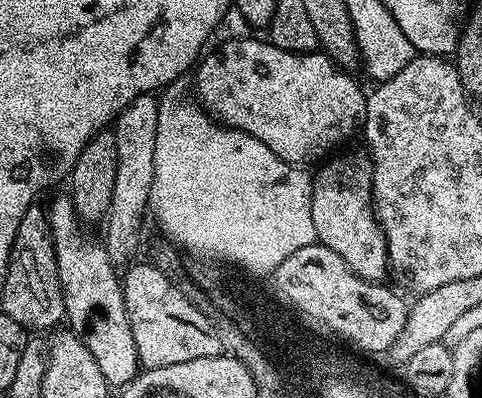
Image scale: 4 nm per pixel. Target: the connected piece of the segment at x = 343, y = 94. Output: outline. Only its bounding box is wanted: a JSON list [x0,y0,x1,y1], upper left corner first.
[195,39,366,165]

